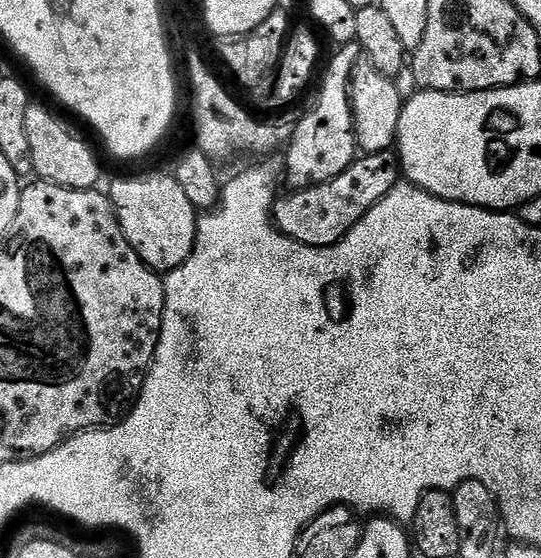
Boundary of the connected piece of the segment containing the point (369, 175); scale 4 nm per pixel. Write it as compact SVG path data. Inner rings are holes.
M392 150L362 154L339 177L331 177L316 187L302 187L294 190L286 199L278 198L273 205L273 221L277 229L297 243L308 247L330 247L345 234L399 181L399 160Z

